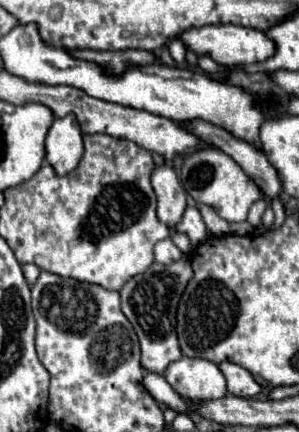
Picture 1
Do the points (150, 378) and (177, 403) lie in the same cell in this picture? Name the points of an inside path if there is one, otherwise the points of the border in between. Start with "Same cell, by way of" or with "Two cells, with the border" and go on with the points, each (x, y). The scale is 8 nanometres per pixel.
Same cell, by way of (164, 391)

